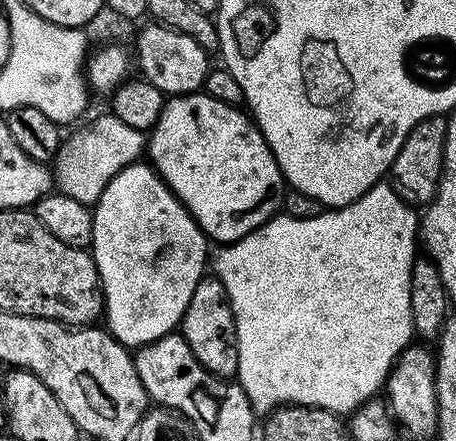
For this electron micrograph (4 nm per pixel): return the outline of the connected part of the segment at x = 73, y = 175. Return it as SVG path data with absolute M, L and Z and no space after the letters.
M108 119L94 121L78 129L70 138L61 142L52 165L52 177L58 180L57 192L68 195L80 203L93 206L100 199L104 187L124 167L135 164L144 153L144 133L134 130L127 123Z

